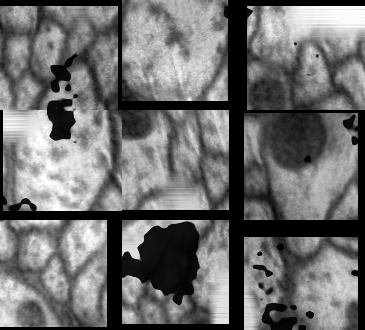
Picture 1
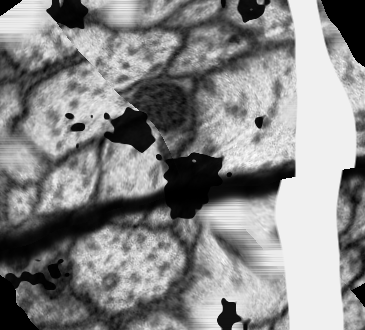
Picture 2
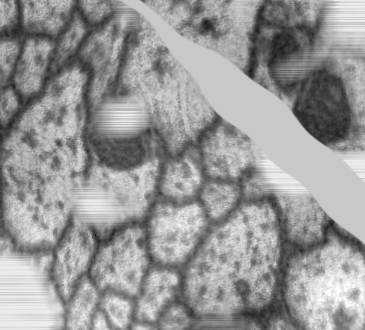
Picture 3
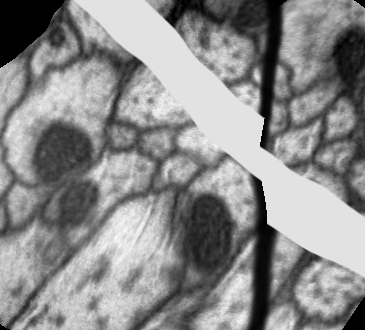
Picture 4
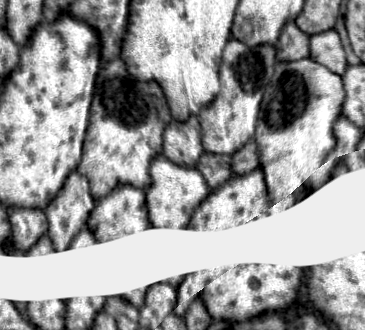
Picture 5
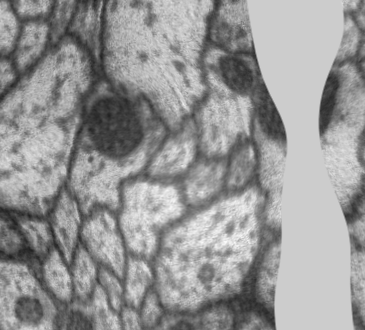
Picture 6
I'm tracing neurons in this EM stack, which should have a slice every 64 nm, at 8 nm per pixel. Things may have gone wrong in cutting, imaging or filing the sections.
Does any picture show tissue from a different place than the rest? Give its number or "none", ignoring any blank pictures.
none

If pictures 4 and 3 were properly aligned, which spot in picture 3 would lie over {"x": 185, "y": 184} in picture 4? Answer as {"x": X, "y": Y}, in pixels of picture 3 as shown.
{"x": 163, "y": 161}

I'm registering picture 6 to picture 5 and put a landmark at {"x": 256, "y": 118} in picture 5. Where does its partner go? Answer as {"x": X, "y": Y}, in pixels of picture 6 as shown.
{"x": 251, "y": 121}

